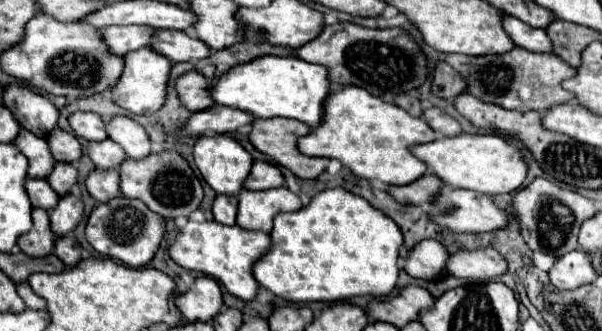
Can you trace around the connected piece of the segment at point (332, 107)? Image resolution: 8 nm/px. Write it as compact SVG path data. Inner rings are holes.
M342 86L324 98L324 118L310 134L298 138L298 150L306 156L336 158L360 178L376 178L384 184L408 184L426 174L428 168L408 152L412 144L436 140L436 132L422 120L410 116L396 104L372 96L360 86Z

